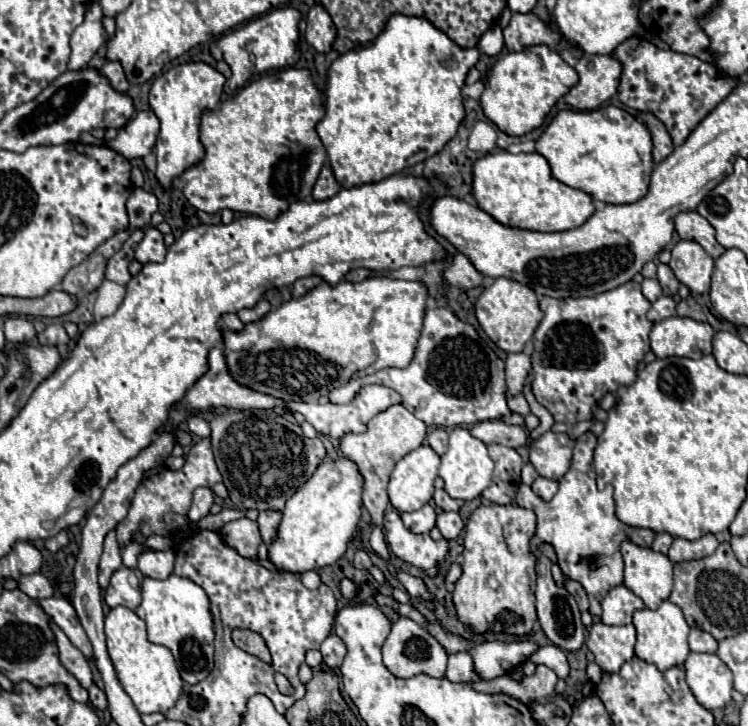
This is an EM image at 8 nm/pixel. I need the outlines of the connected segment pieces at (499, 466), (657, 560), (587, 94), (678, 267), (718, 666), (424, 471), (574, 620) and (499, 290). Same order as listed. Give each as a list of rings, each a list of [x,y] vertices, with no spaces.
[[[490,444],[488,452],[496,466],[492,484],[482,492],[482,498],[494,504],[512,504],[516,498],[516,490],[520,486],[522,458],[514,448],[502,444]]]
[[[626,538],[622,542],[622,556],[624,556],[624,564],[626,564],[624,586],[630,588],[636,596],[640,596],[648,608],[656,608],[660,602],[664,602],[670,596],[674,564],[670,562],[670,558],[666,554],[654,552],[652,548],[636,546],[630,538]]]
[[[582,54],[574,66],[580,80],[564,96],[566,104],[576,110],[594,110],[608,102],[616,92],[622,76],[622,64],[614,56]]]
[[[680,240],[672,248],[670,268],[674,270],[676,278],[690,288],[690,292],[704,294],[710,290],[714,260],[698,242]]]
[[[690,652],[684,666],[688,686],[704,708],[716,710],[732,702],[732,672],[716,654]]]
[[[428,444],[418,446],[398,460],[388,484],[392,506],[398,512],[414,512],[428,504],[434,494],[438,466],[440,456]]]
[[[538,556],[536,574],[538,574],[538,586],[536,586],[536,596],[538,596],[536,604],[538,606],[536,606],[536,612],[538,612],[538,620],[540,620],[542,630],[562,650],[570,650],[570,652],[578,650],[584,644],[584,624],[580,620],[580,610],[578,610],[578,604],[576,604],[574,596],[566,588],[562,588],[554,582],[550,558]]]
[[[496,278],[494,284],[484,288],[474,306],[482,330],[504,352],[522,352],[542,320],[542,310],[538,308],[536,294],[512,278]]]

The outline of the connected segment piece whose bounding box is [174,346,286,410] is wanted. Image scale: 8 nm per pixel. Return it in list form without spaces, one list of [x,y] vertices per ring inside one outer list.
[[[214,346],[208,352],[208,372],[198,378],[194,382],[194,386],[190,386],[186,390],[186,396],[174,404],[176,410],[208,410],[208,408],[218,408],[218,406],[226,406],[226,408],[234,408],[234,410],[252,410],[252,408],[260,408],[260,410],[270,410],[274,406],[282,406],[286,402],[280,402],[276,398],[268,398],[266,394],[256,394],[254,390],[244,390],[244,386],[236,386],[236,382],[232,382],[232,378],[228,378],[228,368],[224,366],[224,354],[222,348]]]

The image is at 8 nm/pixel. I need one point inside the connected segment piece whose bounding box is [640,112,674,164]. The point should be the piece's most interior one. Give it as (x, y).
(663, 145)

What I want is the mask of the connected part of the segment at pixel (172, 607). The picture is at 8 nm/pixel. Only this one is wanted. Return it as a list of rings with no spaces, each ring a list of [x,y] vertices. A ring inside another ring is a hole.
[[[170,574],[164,580],[144,578],[140,588],[142,588],[142,602],[136,608],[136,614],[146,622],[148,640],[170,648],[184,682],[196,684],[204,680],[214,668],[214,658],[212,658],[214,628],[212,628],[212,614],[206,592],[190,578],[176,574]]]

